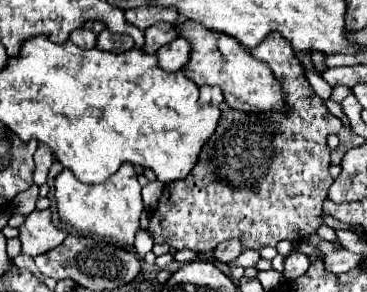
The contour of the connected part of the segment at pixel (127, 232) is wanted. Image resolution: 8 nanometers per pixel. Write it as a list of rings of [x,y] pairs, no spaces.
[[[131,163],[121,165],[119,171],[105,183],[85,185],[75,179],[69,169],[63,169],[55,177],[55,199],[59,219],[81,233],[93,233],[109,237],[117,245],[133,245],[135,233],[139,231],[139,217],[143,213],[141,185],[137,183],[137,171]]]

